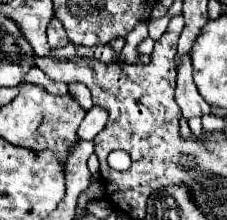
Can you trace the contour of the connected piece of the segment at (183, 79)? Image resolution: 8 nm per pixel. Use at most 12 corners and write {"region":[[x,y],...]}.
{"region":[[190,57],[178,67],[176,103],[182,115],[210,115],[192,79]]}

